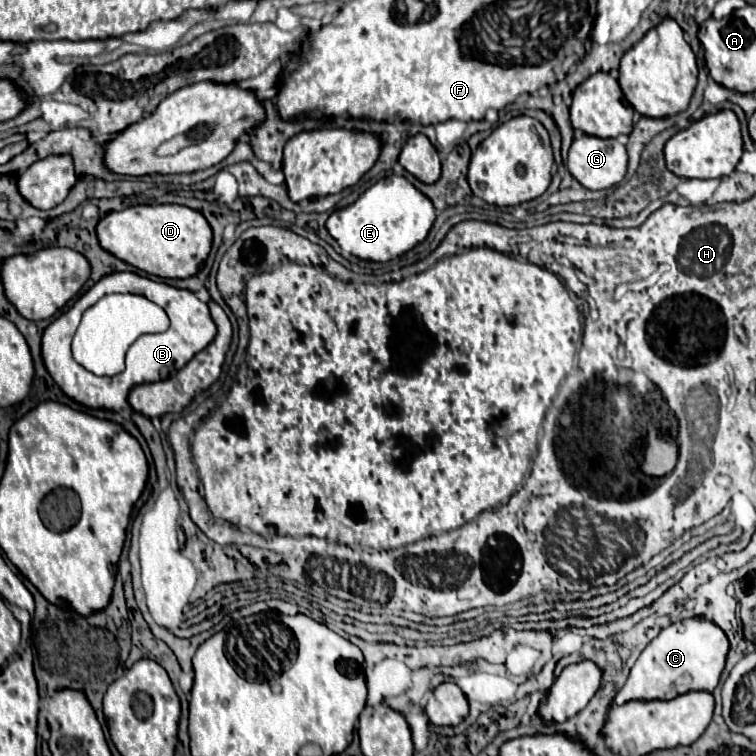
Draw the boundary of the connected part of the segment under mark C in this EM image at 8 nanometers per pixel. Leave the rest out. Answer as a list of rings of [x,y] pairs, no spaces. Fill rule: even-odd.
[[[687,619],[683,623],[673,623],[671,627],[663,629],[639,655],[637,663],[633,665],[627,683],[621,687],[621,691],[613,697],[611,705],[625,705],[629,701],[655,701],[655,699],[675,699],[679,695],[685,695],[689,691],[713,691],[719,683],[721,671],[725,667],[725,657],[727,657],[727,637],[715,623],[707,623],[707,619]]]

